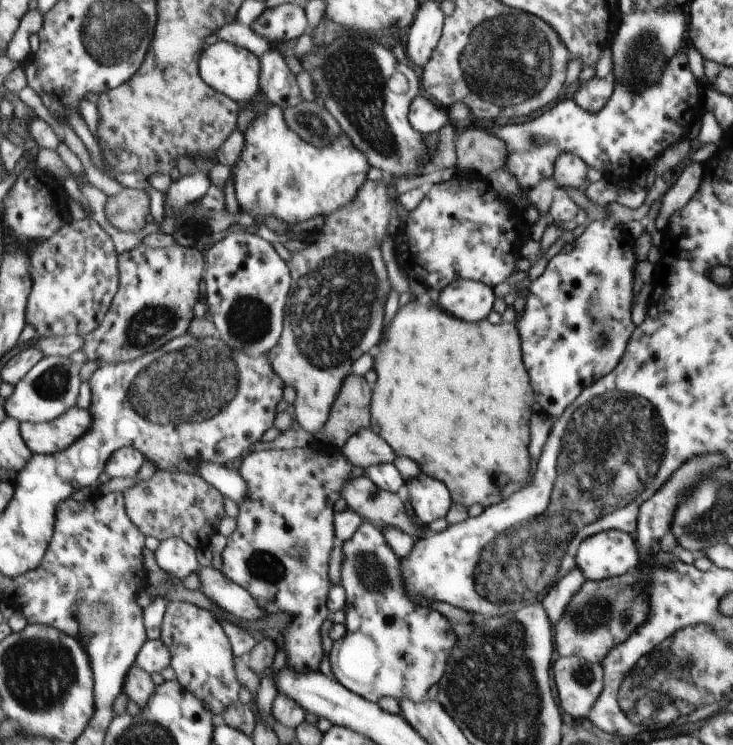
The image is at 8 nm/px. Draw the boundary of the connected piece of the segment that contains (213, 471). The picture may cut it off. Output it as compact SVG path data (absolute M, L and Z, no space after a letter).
M201 462L195 474L201 475L207 482L216 486L226 497L236 500L239 504L248 496L248 486L237 470L237 465L220 465Z

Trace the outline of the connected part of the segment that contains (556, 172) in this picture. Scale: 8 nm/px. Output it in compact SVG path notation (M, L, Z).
M563 153L560 157L557 157L551 178L557 186L558 193L562 192L561 188L585 190L588 185L585 175L587 169L586 164L572 154Z

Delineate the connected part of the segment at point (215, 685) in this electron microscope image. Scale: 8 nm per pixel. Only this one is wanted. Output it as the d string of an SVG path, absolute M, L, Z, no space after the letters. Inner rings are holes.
M170 602L162 624L161 640L170 648L170 666L177 681L203 700L214 716L221 716L229 705L236 704L242 686L236 675L236 657L221 622L209 610L193 603Z

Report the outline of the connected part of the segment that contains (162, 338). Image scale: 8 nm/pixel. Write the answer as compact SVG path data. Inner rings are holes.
M141 242L134 249L130 251L123 251L120 256L120 289L115 295L112 302L112 308L108 312L104 321L101 323L99 329L91 331L85 339L84 347L82 351L86 355L88 360L100 360L105 363L128 363L140 359L146 354L151 354L160 348L163 348L168 342L171 342L174 338L183 336L186 332L189 332L193 319L195 318L195 304L200 301L201 298L201 280L204 280L204 272L206 271L207 262L203 253L199 252L195 247L184 247L181 243L175 243L173 246L167 248L153 248L152 246L143 245Z

